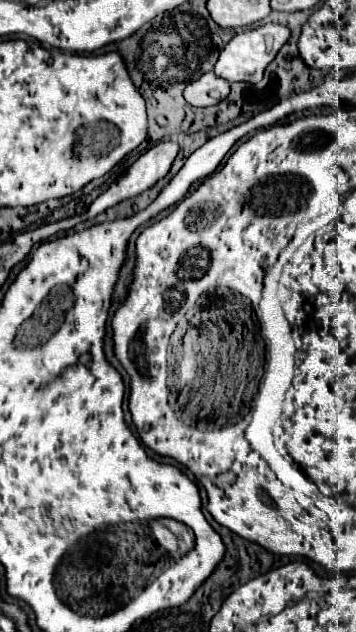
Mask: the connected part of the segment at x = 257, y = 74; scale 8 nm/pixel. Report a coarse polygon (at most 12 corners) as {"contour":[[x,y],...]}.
{"contour":[[290,29],[242,31],[214,65],[232,81],[258,83]]}

